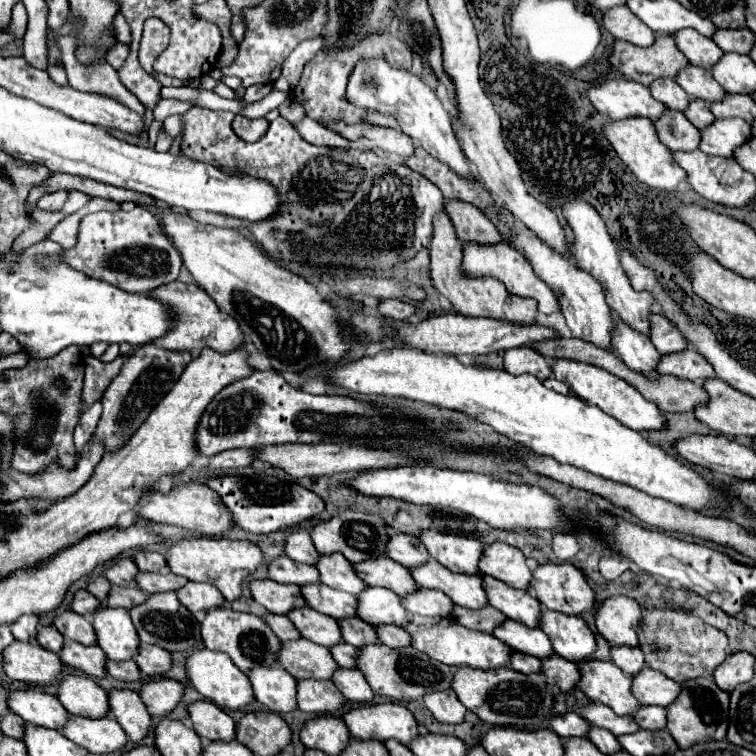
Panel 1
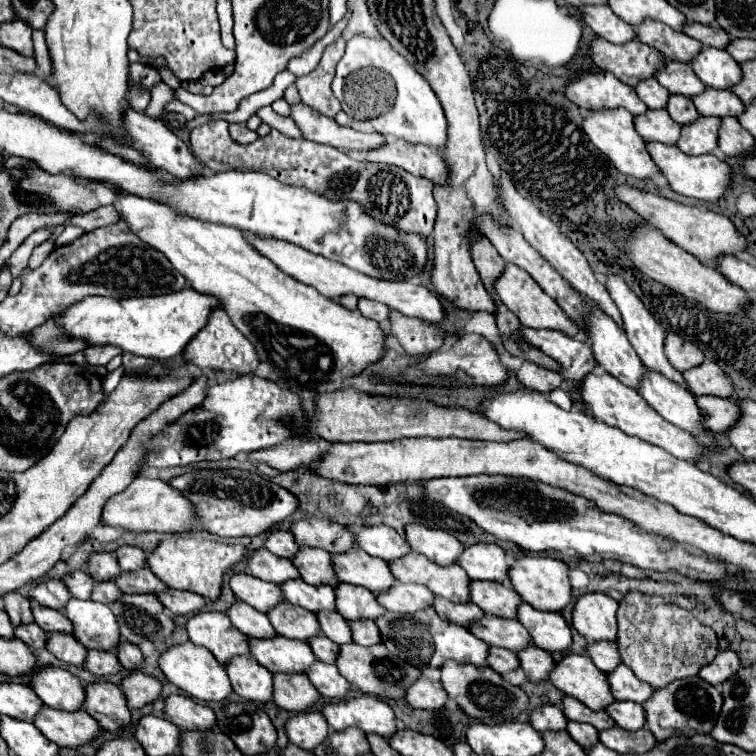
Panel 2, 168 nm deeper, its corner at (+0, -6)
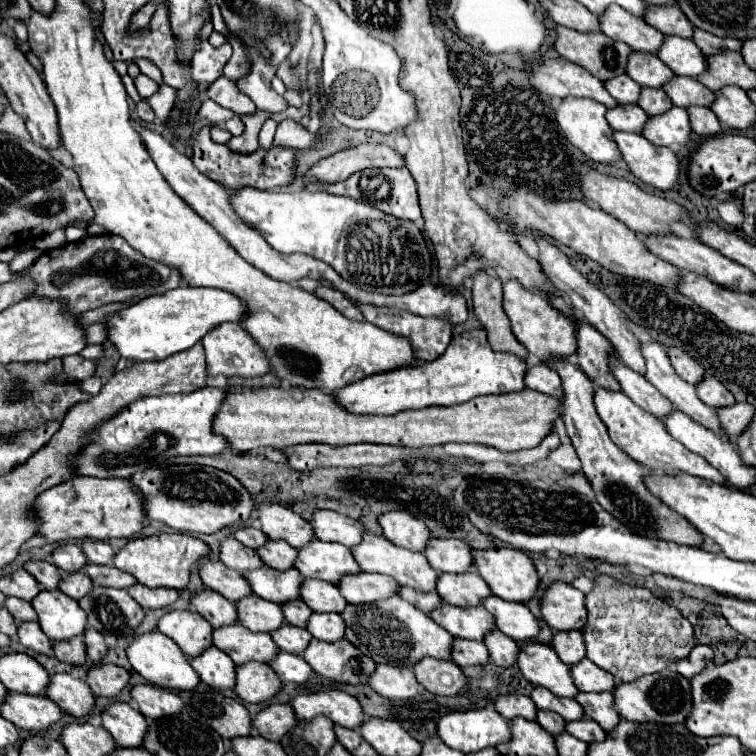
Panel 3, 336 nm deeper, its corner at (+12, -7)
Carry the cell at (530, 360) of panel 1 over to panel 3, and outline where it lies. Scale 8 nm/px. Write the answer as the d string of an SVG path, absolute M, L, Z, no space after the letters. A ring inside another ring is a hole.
M542 362L528 368L528 374L526 374L524 382L530 390L560 398L560 376L558 376L556 370L546 368L546 364L542 364Z

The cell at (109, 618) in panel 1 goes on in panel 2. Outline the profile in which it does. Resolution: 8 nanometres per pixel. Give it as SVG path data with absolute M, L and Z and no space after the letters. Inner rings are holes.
M70 599L62 609L74 625L74 637L88 649L116 651L120 645L120 629L112 609L96 601Z

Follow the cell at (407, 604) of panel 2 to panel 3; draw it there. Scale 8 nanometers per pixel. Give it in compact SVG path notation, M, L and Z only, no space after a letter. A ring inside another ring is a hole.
M358 572L352 576L342 576L338 580L338 588L350 604L366 604L396 596L398 582L392 580L392 576Z

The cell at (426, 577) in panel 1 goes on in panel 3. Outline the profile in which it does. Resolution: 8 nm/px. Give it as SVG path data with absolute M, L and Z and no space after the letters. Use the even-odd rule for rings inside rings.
M364 530L364 536L362 536L360 544L356 544L356 548L350 548L350 550L352 550L352 556L356 558L360 570L364 570L364 572L388 574L398 584L412 586L412 588L418 588L418 590L434 590L436 588L438 574L436 574L436 570L432 566L428 566L428 560L420 552L412 552L412 550L406 550L406 548L394 546L384 536L374 536L374 534Z

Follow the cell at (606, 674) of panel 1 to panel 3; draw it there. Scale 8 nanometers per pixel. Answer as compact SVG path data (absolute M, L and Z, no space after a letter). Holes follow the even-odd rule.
M526 642L516 656L516 664L524 678L534 686L548 688L560 698L574 698L578 694L578 688L570 676L570 668L560 662L548 644Z

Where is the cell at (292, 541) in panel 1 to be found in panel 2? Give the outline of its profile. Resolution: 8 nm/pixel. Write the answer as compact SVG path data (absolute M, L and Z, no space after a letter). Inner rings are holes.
M272 531L266 541L266 549L278 557L292 559L292 555L296 555L296 549L300 547L296 545L296 539L292 539L290 531Z

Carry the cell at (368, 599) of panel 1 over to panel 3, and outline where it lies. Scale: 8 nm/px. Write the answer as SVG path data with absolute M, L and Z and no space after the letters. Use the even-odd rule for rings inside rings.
M304 580L300 598L312 608L312 612L342 612L346 608L340 590L324 580Z

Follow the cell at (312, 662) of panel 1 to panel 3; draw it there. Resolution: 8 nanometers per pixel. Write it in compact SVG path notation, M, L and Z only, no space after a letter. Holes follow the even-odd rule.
M240 624L214 628L212 644L226 652L234 660L234 664L244 664L248 660L268 662L278 652L276 644L268 634L248 632L248 628Z

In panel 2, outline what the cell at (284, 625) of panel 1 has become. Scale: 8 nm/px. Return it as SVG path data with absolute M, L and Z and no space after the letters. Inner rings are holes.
M236 601L228 609L228 617L236 629L250 637L262 637L262 639L272 639L276 637L276 631L272 623L268 623L268 615L256 611L254 607L248 607L242 601Z

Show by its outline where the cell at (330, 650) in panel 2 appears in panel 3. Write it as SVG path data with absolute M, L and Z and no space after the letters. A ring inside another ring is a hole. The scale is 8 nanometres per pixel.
M282 624L278 630L270 632L270 636L280 650L286 650L286 652L292 652L292 654L302 654L304 648L308 646L310 638L312 638L302 628L296 628L296 626L290 626L290 624Z

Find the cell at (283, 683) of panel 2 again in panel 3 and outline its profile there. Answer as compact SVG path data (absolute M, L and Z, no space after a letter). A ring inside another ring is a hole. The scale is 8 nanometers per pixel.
M248 662L236 666L234 692L244 702L252 702L252 704L266 702L280 690L280 686L282 684L278 676L266 664Z

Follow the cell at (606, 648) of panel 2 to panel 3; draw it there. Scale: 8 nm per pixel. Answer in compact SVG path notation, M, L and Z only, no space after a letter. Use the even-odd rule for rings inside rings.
M572 630L572 632L554 632L550 646L558 652L560 660L564 664L576 664L586 656L584 650L584 638L580 634L580 630Z

